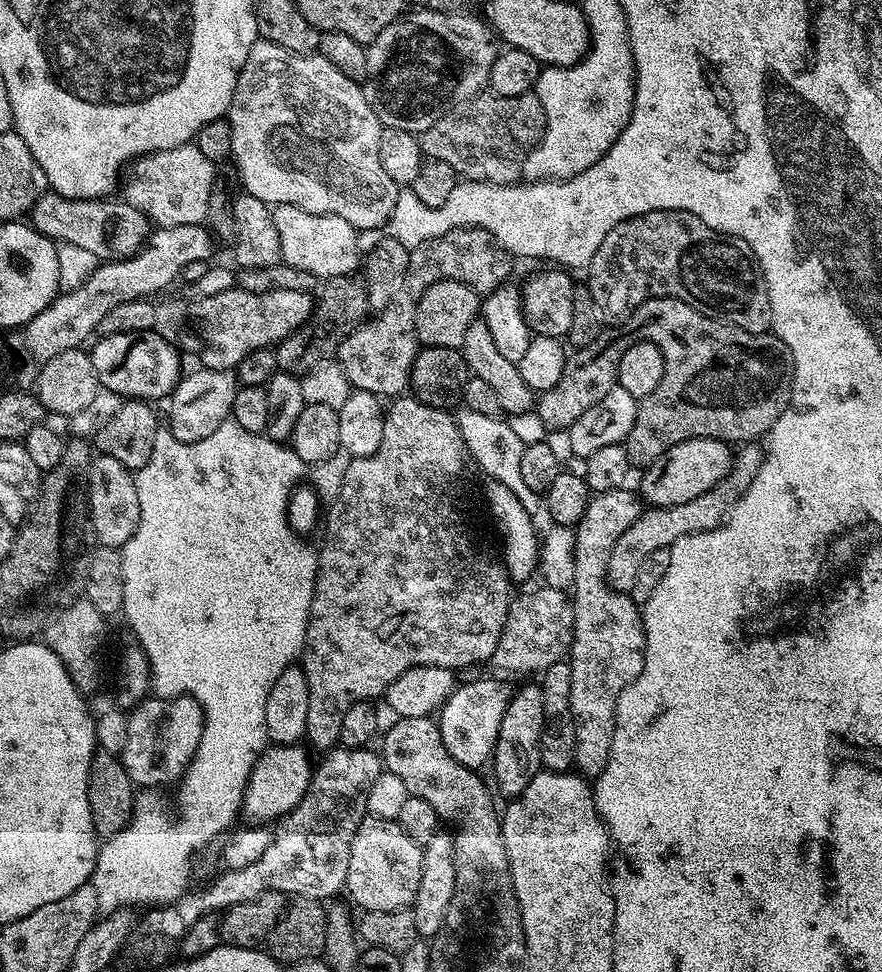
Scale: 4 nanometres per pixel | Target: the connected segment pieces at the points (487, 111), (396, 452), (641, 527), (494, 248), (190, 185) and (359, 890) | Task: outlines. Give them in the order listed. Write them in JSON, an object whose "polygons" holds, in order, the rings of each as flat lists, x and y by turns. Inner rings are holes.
{"polygons":[[[535,91,517,96,498,96,481,94,473,96,466,104,450,109,434,126,419,133,420,151,429,160,446,162,461,177,472,182,491,182,493,184,515,184,521,179,524,170,524,159,539,145,544,136,546,114,542,102]],[[411,394,401,395,399,398,393,399,387,405,384,412,384,425,382,426,382,440,378,450,369,456,357,456,350,462,349,469,346,470,346,478,342,478,342,486,338,490,336,496,331,497,329,506,326,508,326,519,324,524,324,541,318,544,318,559,316,562,316,585,314,586,314,598,310,606,310,614,308,615,308,625,306,626,306,638,304,639,304,651,302,653,302,669,306,678,306,686,309,688,309,705,306,713,306,740,313,749,331,750,340,744,340,731,342,730,342,718,346,718,346,710,350,710,350,706,354,706,354,702,362,702,363,700,375,701,376,696,383,697,388,691,388,687,398,679,402,674,406,674,406,670,417,668,418,666,438,666,439,668,450,668,453,670,461,670,460,668,468,668,471,664,480,664,491,661,494,650,498,646,498,638,502,638,502,630,508,621,508,609,510,607,510,595,508,596,508,584,510,585,510,577,508,569,504,567,499,559,491,560,484,552,479,552,472,545,472,540,468,537,468,532,464,529,464,504,460,501,460,491,464,488,464,460,466,461,466,449,464,439,460,437,460,431,456,425,455,415,451,411,443,408,435,408,429,404,423,404,421,400,417,400]],[[745,443,743,447,735,453,734,463,731,470,726,474,726,478,722,478,722,482,718,482,718,486,714,486,706,494,698,494,698,498,690,498,690,502,682,502,678,506,666,506,665,508,645,507,643,511,641,511,640,517,630,526,630,530,626,530,626,534,622,534,622,538,618,538,618,542,610,554,608,583,619,592,631,593,632,587,638,582,638,574,642,570,646,558,650,558,650,554,654,554,654,550,671,548,674,542,678,542,678,538,686,538,690,534,709,532,710,530,719,528,720,525,727,520,728,513,731,512,734,505,747,494,748,488,754,482,754,478,758,474,758,470,764,465,765,455,765,449,761,447,759,443]],[[455,228,411,249,402,290,397,291,395,299,384,308,359,324,336,349,335,359,340,361,353,389,369,391,379,398,399,397,409,387,410,370,418,351,416,304,420,295,439,280,462,282,477,294,487,294,511,277,508,275,512,272,512,264,513,257,481,228]],[[195,143,179,144,166,150,148,152,131,161,122,180,122,199,125,204,142,210,142,214,146,214,156,228,204,224,207,202,217,177,217,165,206,158]],[[365,815,354,834,354,842,350,842,347,899,364,912,411,909,416,903,418,884,422,882,423,858,422,845,410,838,399,822]]]}

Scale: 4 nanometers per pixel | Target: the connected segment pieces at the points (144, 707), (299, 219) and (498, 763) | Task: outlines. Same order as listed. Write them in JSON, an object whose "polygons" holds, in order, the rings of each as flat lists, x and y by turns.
{"polygons":[[[193,696,144,698,127,713,127,720,122,759,133,785,175,785,188,769,188,763,194,758,198,742,202,738,204,711,196,699]],[[277,204,272,208,274,230,280,243,280,259,298,270,310,270,317,278,351,276,361,267,362,251,358,229,350,226,346,218,310,214,298,206]],[[539,683,524,684,511,693,508,709,502,718,502,730,498,730,498,742,492,751,490,769,496,775,496,784,504,798,522,794,526,786,542,770,540,763,540,743,544,733,543,687]]]}

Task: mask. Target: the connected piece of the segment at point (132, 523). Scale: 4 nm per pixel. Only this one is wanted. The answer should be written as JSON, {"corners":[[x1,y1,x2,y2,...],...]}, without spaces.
{"corners":[[103,454,93,455,92,462,88,465,86,487,88,513,95,543,102,548,123,549,124,544,130,542,134,530,138,530,140,517,138,490,133,469,122,466,118,458,110,458]]}

